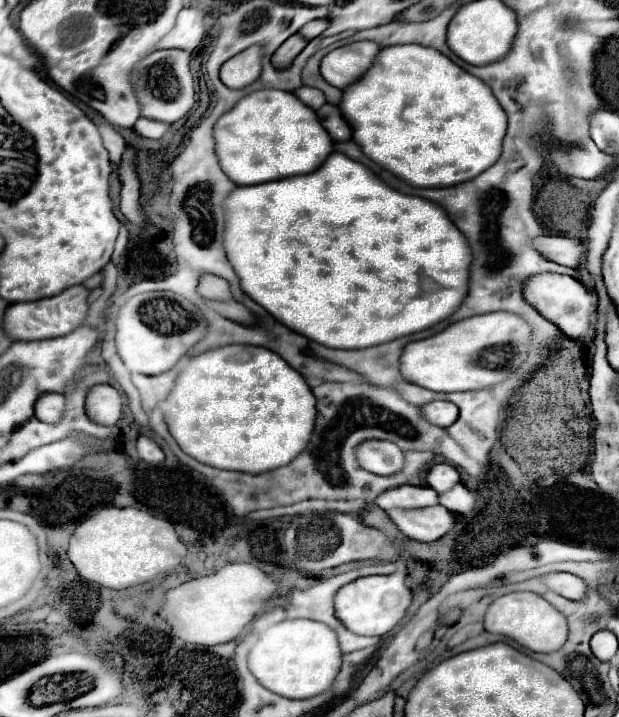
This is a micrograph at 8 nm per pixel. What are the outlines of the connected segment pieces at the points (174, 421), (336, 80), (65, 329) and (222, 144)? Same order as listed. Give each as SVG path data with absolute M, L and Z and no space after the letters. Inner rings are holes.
M233 344L185 360L163 412L181 450L201 464L263 474L289 464L305 450L315 430L317 398L279 354Z
M371 40L335 48L321 60L321 74L331 86L345 90L345 86L351 86L373 64L379 52L381 46Z
M73 286L53 298L45 298L39 302L11 304L7 308L3 328L13 340L45 340L45 338L65 336L85 322L87 312L89 312L87 296L89 296L89 290L85 286Z
M257 90L241 98L217 120L213 136L219 164L237 186L309 174L333 154L333 140L317 122L317 114L297 100L293 92L283 90Z

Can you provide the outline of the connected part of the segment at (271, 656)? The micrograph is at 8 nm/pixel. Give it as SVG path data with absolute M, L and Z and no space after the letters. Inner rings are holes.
M285 620L285 622L279 622L277 626L273 626L271 630L259 634L259 640L255 642L255 646L249 652L249 670L267 690L271 690L279 696L285 696L285 698L303 700L303 698L319 696L333 686L333 682L341 670L341 656L343 654L341 654L341 648L337 646L337 634L333 634L333 630L329 630L329 626L315 622L315 620Z

